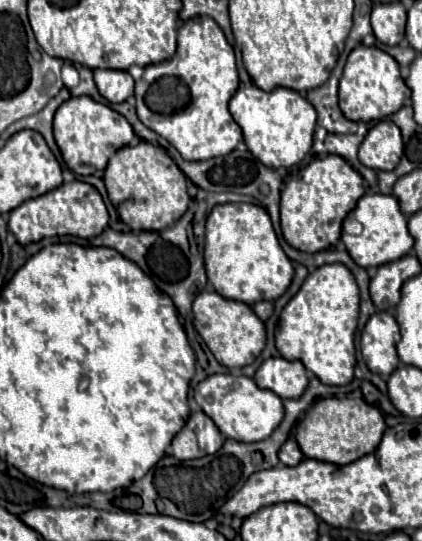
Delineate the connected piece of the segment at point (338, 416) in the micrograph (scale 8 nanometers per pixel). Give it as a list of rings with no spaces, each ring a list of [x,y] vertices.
[[[318,399],[306,413],[306,419],[298,423],[296,441],[308,459],[332,465],[348,465],[372,453],[378,447],[386,428],[382,411],[368,405],[364,399]]]

